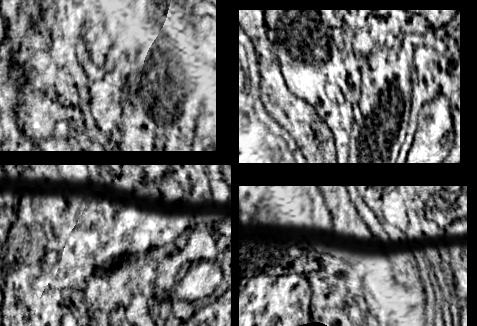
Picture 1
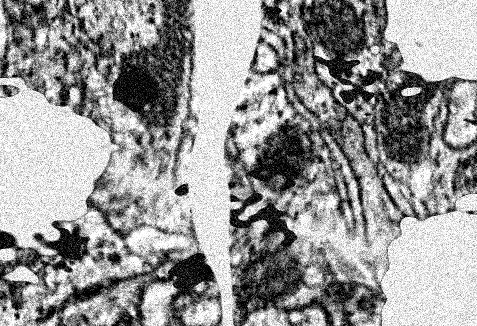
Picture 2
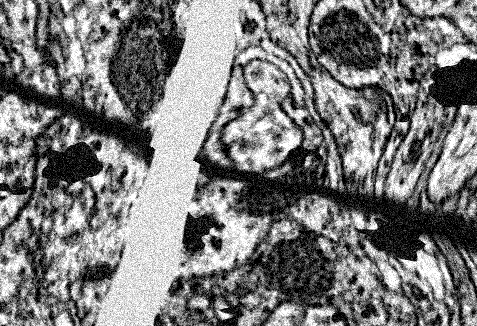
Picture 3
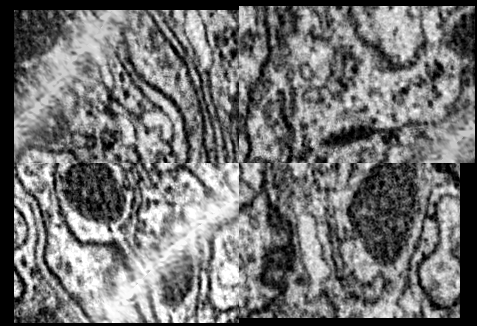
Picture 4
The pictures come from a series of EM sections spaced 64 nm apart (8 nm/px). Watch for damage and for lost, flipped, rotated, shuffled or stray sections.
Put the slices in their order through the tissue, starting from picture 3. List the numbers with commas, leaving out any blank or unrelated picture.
3, 4, 1, 2

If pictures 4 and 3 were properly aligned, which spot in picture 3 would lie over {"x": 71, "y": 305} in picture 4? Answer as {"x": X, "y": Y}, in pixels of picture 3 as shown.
{"x": 337, "y": 155}

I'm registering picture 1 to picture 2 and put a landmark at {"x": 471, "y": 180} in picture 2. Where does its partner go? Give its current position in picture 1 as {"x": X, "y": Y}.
{"x": 442, "y": 206}

